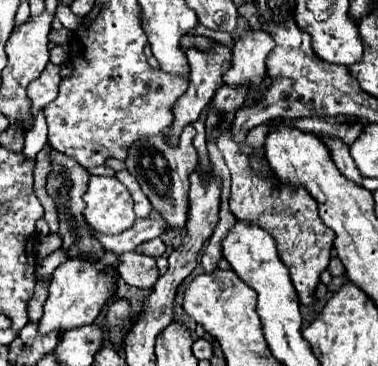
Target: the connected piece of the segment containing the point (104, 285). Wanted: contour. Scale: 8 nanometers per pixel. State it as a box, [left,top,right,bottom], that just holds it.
[37,252,117,334]

